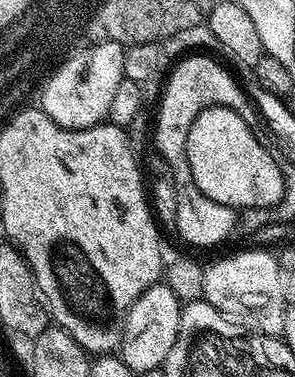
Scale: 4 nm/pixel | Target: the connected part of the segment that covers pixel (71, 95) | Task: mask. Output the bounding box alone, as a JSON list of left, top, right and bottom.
[40,41,125,128]

